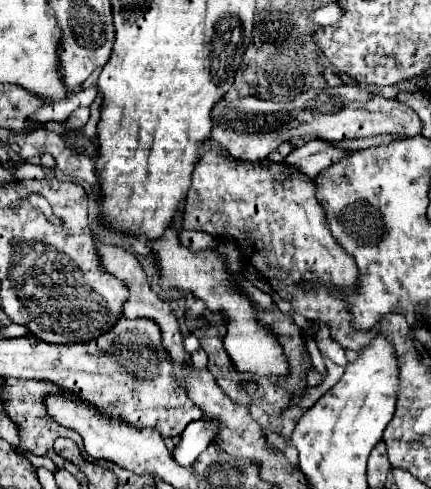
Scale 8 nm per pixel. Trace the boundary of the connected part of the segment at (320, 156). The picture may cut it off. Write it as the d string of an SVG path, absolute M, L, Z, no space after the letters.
M320 138L306 142L304 146L292 150L286 158L284 164L300 170L308 178L316 178L322 170L326 170L330 164L334 164L340 158L344 158L344 150L334 148L330 142L324 142Z

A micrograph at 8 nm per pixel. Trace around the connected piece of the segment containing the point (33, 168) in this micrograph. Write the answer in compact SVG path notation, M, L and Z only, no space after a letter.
M22 164L18 168L18 174L16 174L20 180L36 179L41 180L44 178L44 171L38 164Z

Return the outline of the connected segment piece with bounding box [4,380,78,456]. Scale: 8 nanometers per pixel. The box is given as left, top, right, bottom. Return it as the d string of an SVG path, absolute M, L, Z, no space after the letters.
M22 380L22 382L12 382L12 394L20 394L16 396L18 400L4 400L4 404L12 404L10 406L10 420L14 420L20 428L20 440L22 440L22 448L24 450L30 450L32 454L36 456L50 456L52 454L52 442L58 438L58 436L68 436L74 440L74 436L78 436L74 430L68 430L68 428L62 428L60 424L56 424L48 414L46 414L46 406L42 402L42 398L46 396L46 392L54 392L54 390L62 390L60 386L54 386L50 382L34 382L34 380Z

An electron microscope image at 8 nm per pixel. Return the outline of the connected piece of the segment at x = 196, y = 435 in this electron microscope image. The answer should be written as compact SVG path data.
M200 418L186 426L180 444L174 448L174 458L180 466L192 466L194 460L204 452L214 436L218 434L218 426L214 418Z

